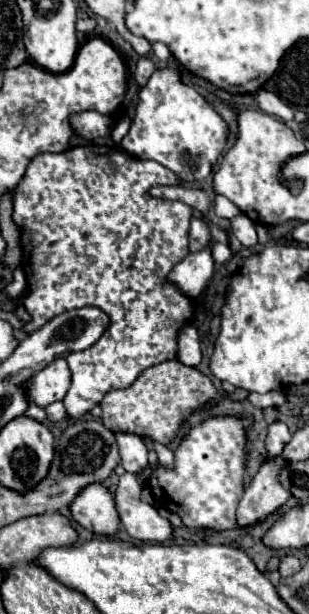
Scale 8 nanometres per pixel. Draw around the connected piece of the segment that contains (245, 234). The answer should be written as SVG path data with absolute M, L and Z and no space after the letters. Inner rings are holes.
M237 215L231 219L231 231L233 235L239 239L241 245L251 248L257 243L257 233L255 233L255 225L247 215Z

